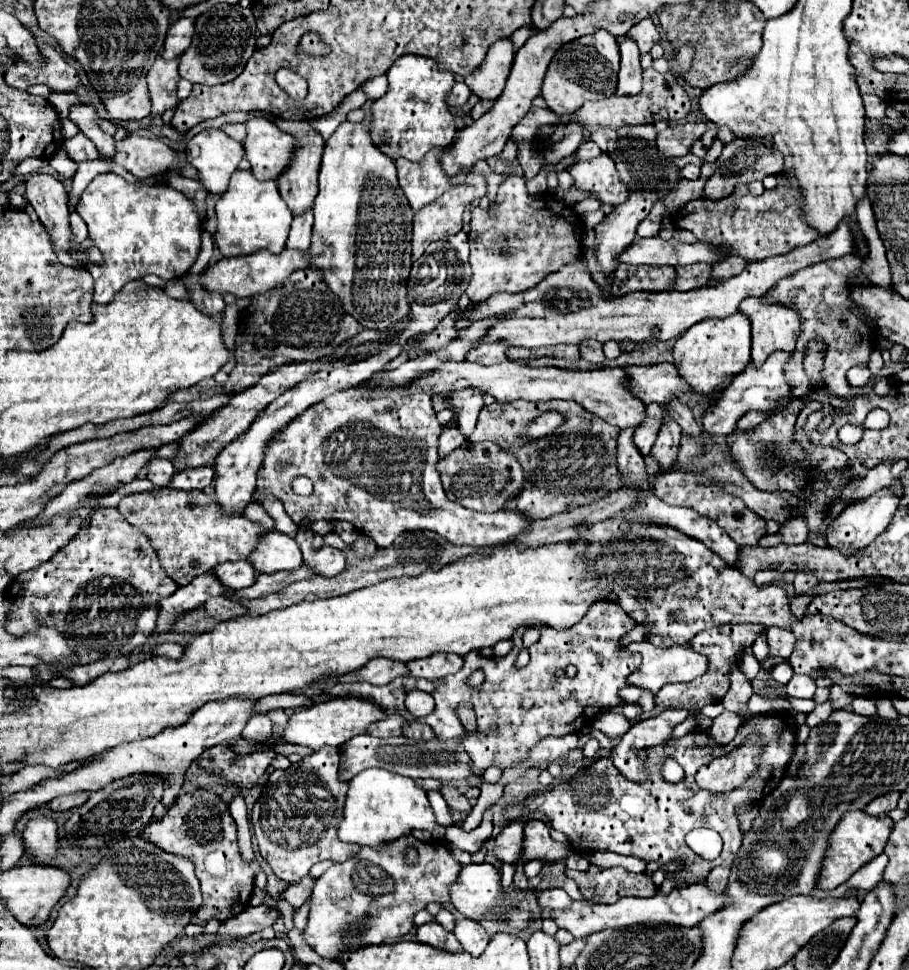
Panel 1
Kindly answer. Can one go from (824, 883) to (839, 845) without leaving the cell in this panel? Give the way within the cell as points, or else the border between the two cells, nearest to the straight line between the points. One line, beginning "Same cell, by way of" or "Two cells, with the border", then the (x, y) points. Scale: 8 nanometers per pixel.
Same cell, by way of (839, 859)

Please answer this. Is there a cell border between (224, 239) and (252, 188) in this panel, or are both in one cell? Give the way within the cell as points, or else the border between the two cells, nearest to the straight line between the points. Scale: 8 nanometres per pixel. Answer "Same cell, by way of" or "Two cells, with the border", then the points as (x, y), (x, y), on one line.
Same cell, by way of (240, 218)

